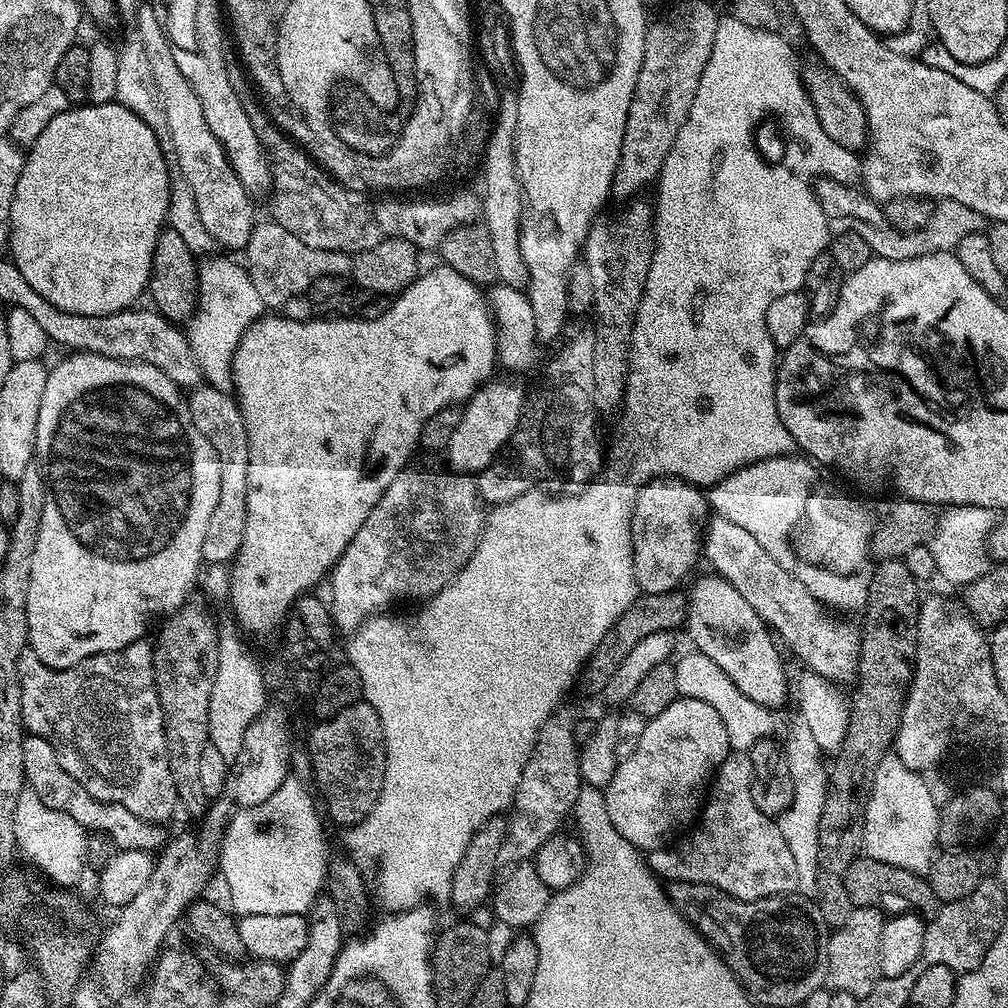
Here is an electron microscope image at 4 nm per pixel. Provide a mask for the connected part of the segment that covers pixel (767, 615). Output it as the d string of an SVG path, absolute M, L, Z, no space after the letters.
M713 515L711 519L707 521L706 531L702 536L702 556L705 561L712 563L711 571L730 582L730 586L734 586L734 590L738 590L738 594L742 594L742 598L746 598L746 602L754 606L754 614L758 614L760 621L768 625L785 649L788 647L805 664L804 668L809 673L816 673L829 682L851 681L857 675L860 654L860 632L857 625L855 628L850 621L839 620L836 617L839 615L833 614L820 601L814 599L808 592L807 583L801 577L799 580L798 577L791 576L780 565L781 561L777 557L758 546L758 538L754 538L754 534L742 530L742 526L734 526L734 522L721 516Z

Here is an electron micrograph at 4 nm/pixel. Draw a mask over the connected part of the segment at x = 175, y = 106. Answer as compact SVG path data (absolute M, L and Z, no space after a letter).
M141 3L134 13L136 28L140 31L138 43L146 54L162 110L166 110L166 136L172 142L171 155L176 156L176 164L180 167L177 168L178 174L188 183L190 190L194 190L198 218L202 218L206 234L210 234L210 238L214 238L221 249L242 250L250 242L250 234L258 223L256 208L248 197L251 196L250 190L238 178L234 166L230 166L222 142L214 138L214 130L210 130L206 123L206 114L202 114L202 102L198 102L194 86L186 82L182 70L178 70L178 62L174 62L157 9L151 3L148 4Z

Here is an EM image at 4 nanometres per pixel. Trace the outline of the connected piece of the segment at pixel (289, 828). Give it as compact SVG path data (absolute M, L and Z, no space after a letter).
M289 774L282 786L278 786L278 790L274 790L274 794L266 798L266 802L253 808L239 809L228 822L228 830L218 848L218 872L219 875L220 872L224 875L224 884L232 899L231 907L240 916L304 914L323 893L320 891L326 888L326 881L330 876L330 855L328 856L328 848L324 845L324 828L320 825L321 813L318 811L317 801L314 796L312 801L304 784L307 783L301 777Z

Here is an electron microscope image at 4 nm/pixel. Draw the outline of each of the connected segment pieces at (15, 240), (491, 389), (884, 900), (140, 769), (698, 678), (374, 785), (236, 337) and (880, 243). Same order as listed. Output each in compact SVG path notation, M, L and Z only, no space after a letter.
M85 103L83 106L72 106L67 112L50 119L46 128L37 140L27 149L22 166L22 174L18 178L18 186L14 190L14 202L10 206L10 259L18 270L22 270L22 278L46 298L54 306L66 310L70 314L86 314L87 316L105 316L115 312L131 309L132 304L141 295L145 295L148 279L152 273L154 258L154 242L158 242L158 234L164 231L168 219L168 189L170 187L170 171L166 161L166 153L160 148L161 139L158 133L150 130L138 114L126 110L126 106L117 104Z
M493 378L466 401L460 414L458 430L454 430L454 438L450 438L446 449L446 457L453 464L449 465L457 473L479 474L505 451L512 431L518 426L525 395L525 389L520 389L514 381Z
M861 854L854 862L850 862L850 870L846 870L844 875L844 885L846 894L850 894L850 902L858 908L878 908L885 914L912 914L921 918L931 918L938 911L938 901L934 890L928 885L927 879L923 875L902 870L898 866L890 866L886 862L878 862L872 856Z
M147 639L135 640L133 644L117 652L107 652L106 654L91 656L75 664L73 668L51 668L46 666L42 662L42 658L38 658L38 654L34 654L34 650L26 646L18 658L18 678L20 679L20 718L23 727L31 735L50 742L50 746L56 752L57 762L62 766L62 770L66 770L66 774L70 774L70 778L77 780L94 798L98 798L107 804L126 806L126 810L130 810L130 814L146 820L150 824L163 825L165 823L164 820L171 818L172 811L178 808L176 783L174 782L174 774L170 774L162 706L160 705L158 690L156 689L156 679L154 678L152 644Z
M690 650L679 662L675 663L675 682L678 694L688 698L696 698L700 702L706 702L717 711L726 726L729 749L731 751L748 751L754 742L765 739L771 732L773 713L762 707L750 698L746 698L716 662L702 655L700 652Z
M367 702L346 706L334 718L319 721L308 736L306 751L312 762L311 779L320 787L323 811L336 824L361 824L374 810L384 785L386 750L382 722Z
M213 255L204 258L198 264L198 279L196 282L196 308L186 324L188 345L194 358L200 364L200 373L213 388L232 388L232 359L238 350L238 342L242 342L242 334L256 320L261 319L262 305L258 298L258 290L254 290L254 282L250 282L250 274L243 263L235 264L224 256Z
M820 178L815 181L816 203L824 207L833 233L853 232L867 242L873 257L882 260L905 260L918 258L934 252L952 252L966 238L975 232L984 232L986 218L960 202L941 200L932 209L932 217L922 230L899 232L884 216L883 207L859 187L849 186L838 180Z

